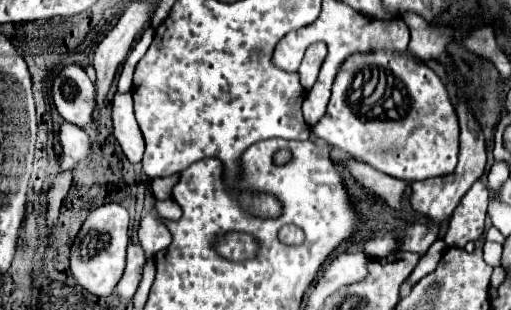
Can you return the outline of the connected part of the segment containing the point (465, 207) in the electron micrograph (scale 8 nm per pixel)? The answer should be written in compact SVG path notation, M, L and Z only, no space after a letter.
M483 179L467 191L467 197L459 201L455 213L451 215L449 229L445 235L447 247L465 247L467 241L477 241L483 235L483 225L487 217L489 191Z

